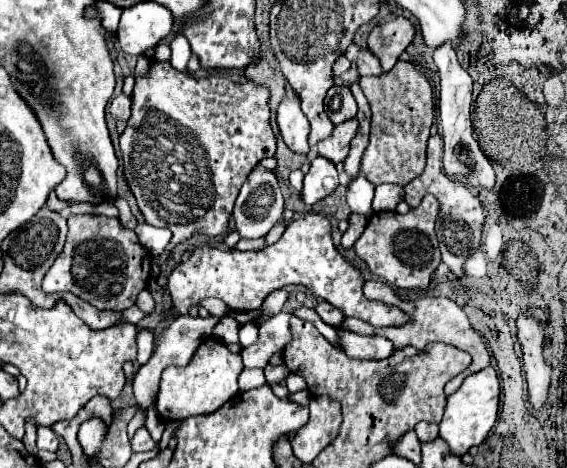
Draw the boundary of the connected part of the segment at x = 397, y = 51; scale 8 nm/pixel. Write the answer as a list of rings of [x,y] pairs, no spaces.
[[[395,17],[383,25],[377,25],[369,33],[369,51],[379,57],[383,71],[393,69],[399,55],[411,45],[415,37],[415,25],[405,17]]]

